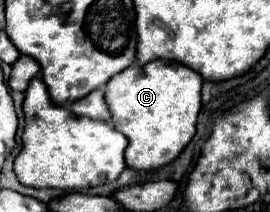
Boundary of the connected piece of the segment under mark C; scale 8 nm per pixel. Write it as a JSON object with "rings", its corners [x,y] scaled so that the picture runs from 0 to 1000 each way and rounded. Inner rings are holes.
{"rings":[[[567,283],[537,311],[478,311],[389,396],[389,481],[411,528],[411,575],[478,660],[478,689],[463,708],[470,783],[507,802],[567,802],[626,774],[670,726],[670,708],[722,642],[722,575],[744,509],[744,396],[752,368],[730,340],[626,283]]]}

